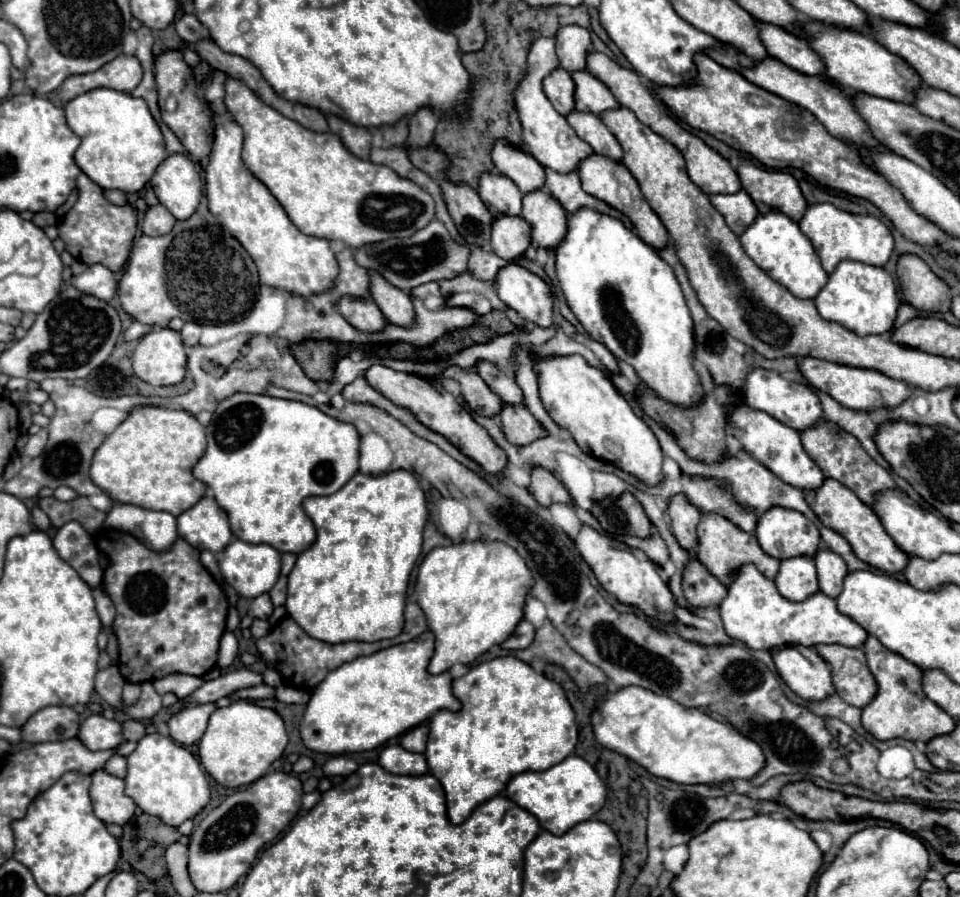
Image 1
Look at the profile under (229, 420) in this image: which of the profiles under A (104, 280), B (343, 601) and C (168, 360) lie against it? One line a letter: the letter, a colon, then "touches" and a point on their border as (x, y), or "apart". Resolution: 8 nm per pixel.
A: apart
B: touches (311, 518)
C: apart

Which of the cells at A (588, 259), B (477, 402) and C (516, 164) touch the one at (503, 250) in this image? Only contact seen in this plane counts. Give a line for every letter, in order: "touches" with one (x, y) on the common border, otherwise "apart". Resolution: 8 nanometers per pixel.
A: apart
B: apart
C: apart

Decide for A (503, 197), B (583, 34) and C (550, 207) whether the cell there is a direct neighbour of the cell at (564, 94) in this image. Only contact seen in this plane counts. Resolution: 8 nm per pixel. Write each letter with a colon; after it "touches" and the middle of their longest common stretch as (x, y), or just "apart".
A: apart
B: touches (564, 69)
C: apart

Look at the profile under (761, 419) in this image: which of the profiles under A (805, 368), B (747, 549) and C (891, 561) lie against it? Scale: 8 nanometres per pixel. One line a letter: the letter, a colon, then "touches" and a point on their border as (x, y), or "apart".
A: apart
B: apart
C: touches (819, 485)

